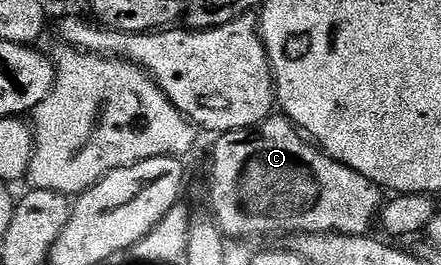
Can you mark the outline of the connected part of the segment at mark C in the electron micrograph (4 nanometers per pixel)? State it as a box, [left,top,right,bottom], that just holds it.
[206,114,384,238]

